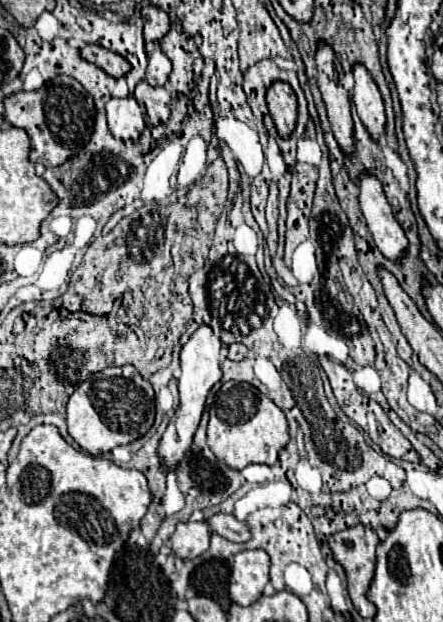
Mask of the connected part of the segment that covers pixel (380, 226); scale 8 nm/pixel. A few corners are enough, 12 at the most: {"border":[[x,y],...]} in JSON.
{"border":[[358,175],[358,203],[380,251],[396,261],[408,239],[382,183]]}

